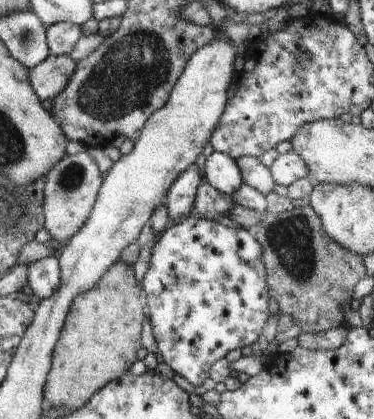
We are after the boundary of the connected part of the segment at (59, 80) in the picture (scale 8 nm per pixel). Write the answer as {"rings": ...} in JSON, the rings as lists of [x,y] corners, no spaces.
{"rings":[[[49,54],[46,60],[30,69],[32,88],[39,95],[40,100],[50,102],[70,80],[77,63],[70,55]]]}

